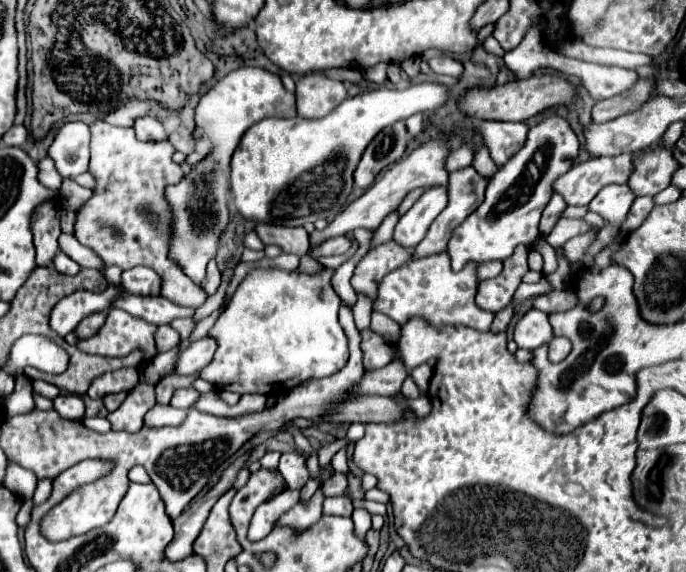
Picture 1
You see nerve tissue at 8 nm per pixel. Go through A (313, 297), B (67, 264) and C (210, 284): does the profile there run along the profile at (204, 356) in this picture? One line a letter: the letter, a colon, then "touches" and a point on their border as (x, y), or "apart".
A: touches (213, 354)
B: apart
C: apart

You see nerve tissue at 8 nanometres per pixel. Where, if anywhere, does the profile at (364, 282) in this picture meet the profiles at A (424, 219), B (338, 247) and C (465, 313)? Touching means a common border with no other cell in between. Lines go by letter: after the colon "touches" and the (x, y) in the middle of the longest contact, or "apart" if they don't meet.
A: touches (401, 246)
B: apart
C: touches (385, 277)

